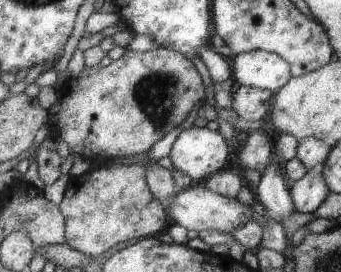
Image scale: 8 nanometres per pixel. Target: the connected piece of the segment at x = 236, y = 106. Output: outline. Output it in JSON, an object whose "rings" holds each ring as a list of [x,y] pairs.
{"rings":[[[240,86],[233,95],[232,109],[249,122],[262,121],[272,112],[274,95],[274,90]]]}

